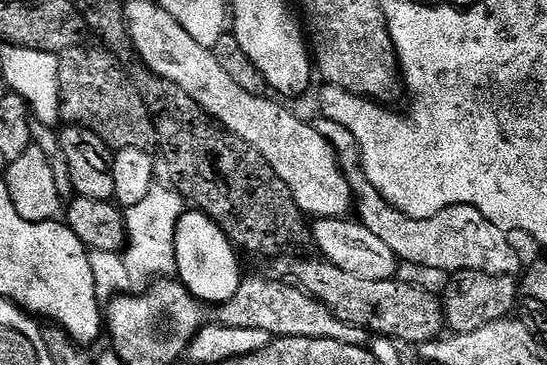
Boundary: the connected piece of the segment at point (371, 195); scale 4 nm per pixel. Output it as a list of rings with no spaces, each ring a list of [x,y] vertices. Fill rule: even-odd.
[[[324,117],[318,118],[318,120],[315,123],[317,131],[335,149],[341,171],[347,177],[353,190],[356,218],[364,227],[371,229],[371,233],[375,233],[375,237],[379,237],[379,241],[384,241],[387,244],[387,249],[391,249],[391,253],[395,253],[400,262],[414,262],[415,265],[427,265],[428,268],[443,269],[450,273],[478,271],[488,275],[511,275],[514,277],[522,274],[521,255],[513,248],[513,243],[509,240],[512,238],[495,225],[491,225],[491,221],[487,221],[487,217],[483,217],[483,213],[479,213],[479,209],[448,207],[443,209],[443,213],[435,213],[435,217],[426,219],[416,219],[395,209],[382,197],[379,189],[375,189],[375,185],[371,185],[371,181],[367,181],[367,173],[361,167],[361,150],[355,141],[355,133],[351,133],[351,129],[339,125],[339,121],[331,121]]]

